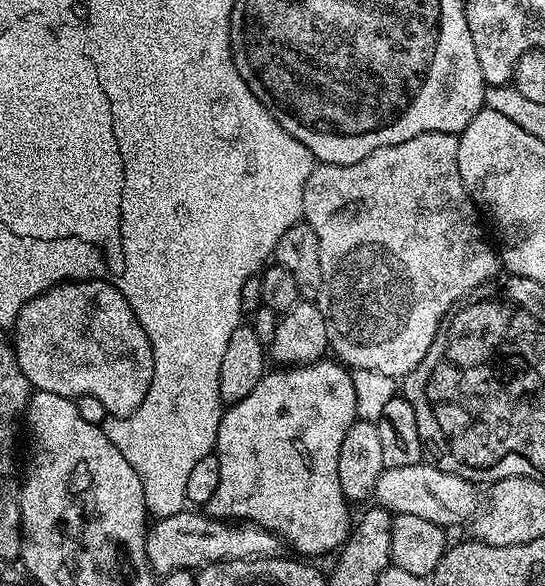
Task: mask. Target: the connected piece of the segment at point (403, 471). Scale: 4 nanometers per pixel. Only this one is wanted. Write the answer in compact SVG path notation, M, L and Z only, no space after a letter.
M423 461L409 466L390 466L381 471L376 485L375 501L393 515L419 516L434 524L451 528L469 521L478 509L477 487L464 478L454 476Z

